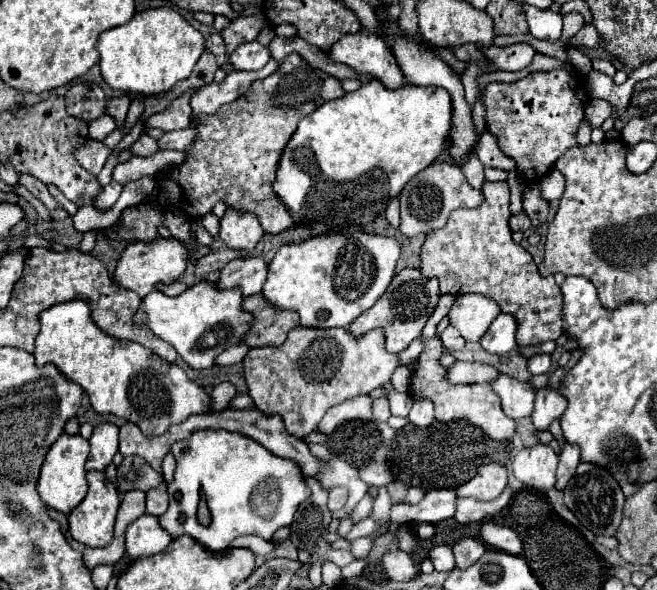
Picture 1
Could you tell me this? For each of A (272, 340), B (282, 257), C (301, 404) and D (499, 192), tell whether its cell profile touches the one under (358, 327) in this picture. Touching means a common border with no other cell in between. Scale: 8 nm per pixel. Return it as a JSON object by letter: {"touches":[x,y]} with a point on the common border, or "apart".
{"A":"apart","B":{"touches":[374,303]},"C":{"touches":[371,330]},"D":{"touches":[431,278]}}

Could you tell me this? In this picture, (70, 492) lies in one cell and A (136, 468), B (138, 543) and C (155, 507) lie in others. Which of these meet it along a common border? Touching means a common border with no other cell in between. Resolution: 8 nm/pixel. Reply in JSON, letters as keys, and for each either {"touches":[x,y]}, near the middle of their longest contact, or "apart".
{"A":"apart","B":"apart","C":"apart"}

